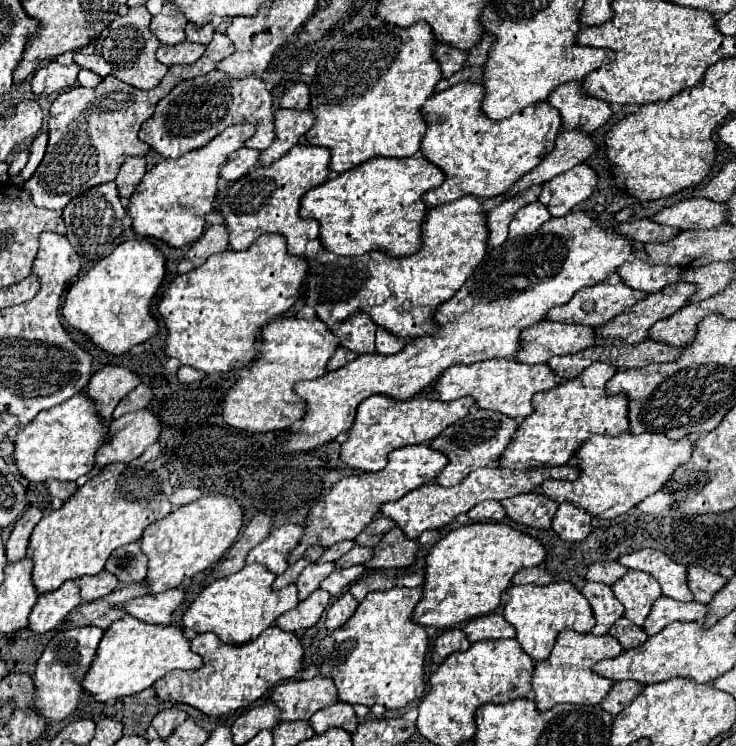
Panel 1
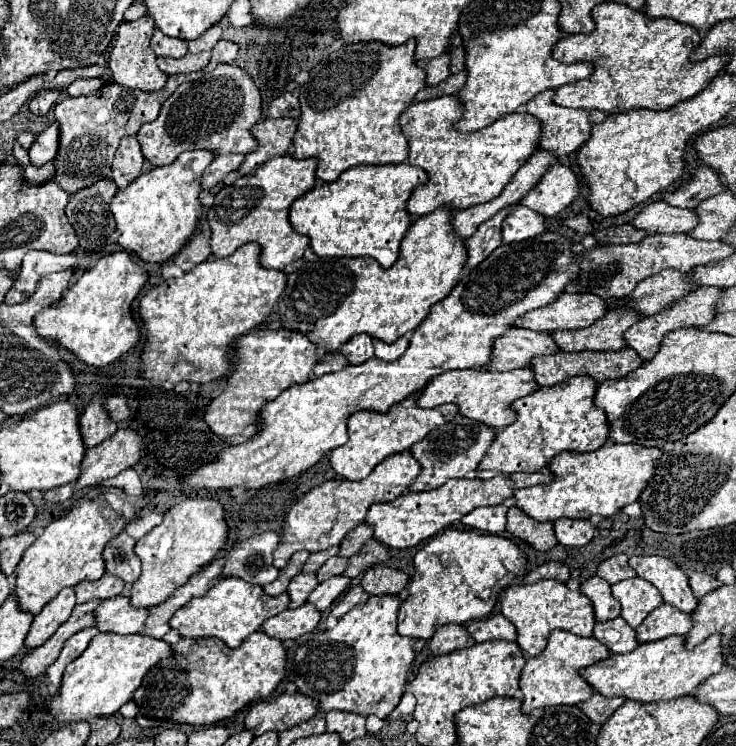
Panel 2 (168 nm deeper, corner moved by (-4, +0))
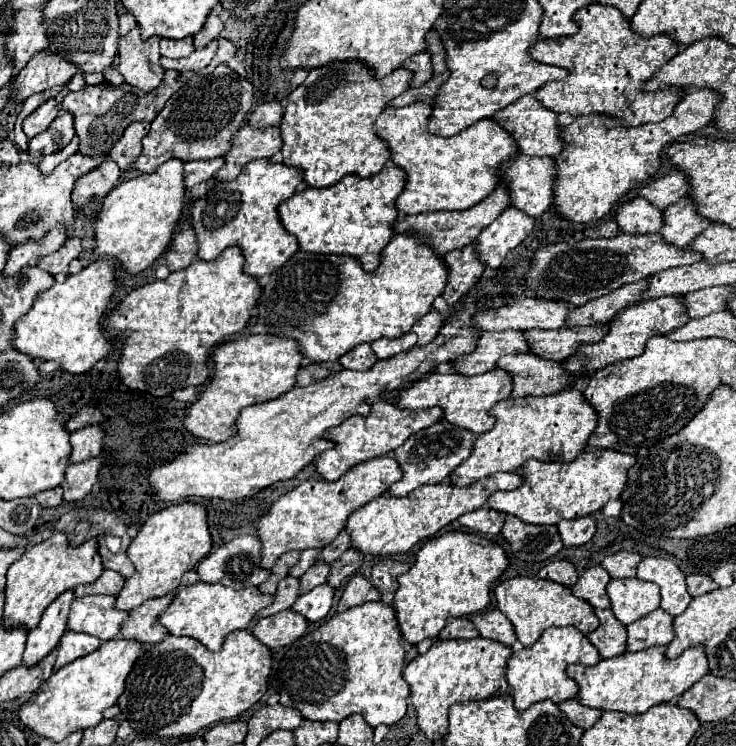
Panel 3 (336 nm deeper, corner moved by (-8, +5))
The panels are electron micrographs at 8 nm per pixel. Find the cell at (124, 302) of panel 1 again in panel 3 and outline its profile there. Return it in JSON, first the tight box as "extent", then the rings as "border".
{"extent":[14,260,116,374],"border":[[[96,260],[78,274],[66,276],[64,282],[52,284],[40,292],[32,308],[14,324],[14,350],[40,360],[56,360],[62,372],[84,374],[110,352],[110,340],[102,332],[102,320],[108,314],[110,296],[116,290],[116,264]]]}

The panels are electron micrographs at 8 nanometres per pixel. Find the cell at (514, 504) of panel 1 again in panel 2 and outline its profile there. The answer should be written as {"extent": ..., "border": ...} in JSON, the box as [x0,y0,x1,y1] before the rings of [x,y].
{"extent":[506,507,556,551],"border":[[[518,507],[508,509],[506,531],[510,531],[514,537],[528,541],[538,551],[548,551],[556,545],[554,523],[552,521],[536,521]]]}

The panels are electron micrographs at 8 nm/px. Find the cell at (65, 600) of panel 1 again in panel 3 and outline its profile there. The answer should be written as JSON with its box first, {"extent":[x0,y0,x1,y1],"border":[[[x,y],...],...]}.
{"extent":[22,590,74,668],"border":[[[72,590],[60,594],[42,614],[40,624],[28,632],[26,652],[22,656],[22,664],[26,668],[44,660],[58,644],[60,636],[66,632],[66,612],[70,610],[70,600],[74,598]]]}

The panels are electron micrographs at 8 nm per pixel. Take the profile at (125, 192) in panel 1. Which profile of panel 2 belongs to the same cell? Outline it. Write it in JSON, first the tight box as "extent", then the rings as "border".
{"extent":[112,137,144,189],"border":[[[136,137],[122,139],[116,157],[112,161],[112,181],[118,185],[118,189],[126,189],[140,173],[144,165],[144,155],[140,151],[140,145]]]}

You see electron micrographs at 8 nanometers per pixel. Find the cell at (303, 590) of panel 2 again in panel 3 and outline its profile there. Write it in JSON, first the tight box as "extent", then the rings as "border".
{"extent":[248,576,300,628],"border":[[[290,576],[282,578],[282,580],[278,582],[278,590],[276,590],[276,594],[274,594],[274,602],[272,602],[268,608],[264,608],[264,610],[260,610],[260,612],[256,614],[256,616],[252,618],[252,622],[248,624],[248,628],[252,628],[260,618],[266,618],[266,616],[270,616],[270,614],[288,610],[288,608],[296,602],[296,598],[298,598],[298,586],[300,586],[298,578],[290,578]]]}

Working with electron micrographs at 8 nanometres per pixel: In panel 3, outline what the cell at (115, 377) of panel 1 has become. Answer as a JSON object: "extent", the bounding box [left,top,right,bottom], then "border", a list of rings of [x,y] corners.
{"extent":[70,426,104,464],"border":[[[86,426],[70,434],[70,444],[72,444],[70,464],[80,464],[94,456],[100,456],[102,438],[104,438],[104,430],[100,426]]]}

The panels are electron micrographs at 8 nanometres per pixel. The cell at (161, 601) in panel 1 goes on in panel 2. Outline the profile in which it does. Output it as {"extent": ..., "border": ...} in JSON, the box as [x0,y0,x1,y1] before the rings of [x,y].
{"extent":[94,595,150,633],"border":[[[118,595],[114,599],[106,599],[100,603],[100,607],[94,611],[96,613],[96,627],[106,633],[140,633],[146,625],[146,619],[150,615],[150,609],[146,607],[132,607],[130,599],[124,595]]]}

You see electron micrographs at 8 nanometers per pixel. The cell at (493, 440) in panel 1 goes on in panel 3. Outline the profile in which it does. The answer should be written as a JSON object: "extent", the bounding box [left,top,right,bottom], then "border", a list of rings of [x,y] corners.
{"extent":[388,420,474,496],"border":[[[440,420],[436,424],[432,424],[426,430],[420,430],[416,434],[412,434],[400,448],[394,450],[394,460],[398,462],[400,470],[402,470],[402,478],[398,482],[394,482],[388,488],[390,496],[406,496],[412,490],[424,486],[424,484],[440,484],[444,482],[450,472],[462,462],[466,460],[466,456],[470,456],[470,448],[474,446],[474,434],[466,432],[462,428],[454,428],[454,424],[446,424],[446,420]]]}

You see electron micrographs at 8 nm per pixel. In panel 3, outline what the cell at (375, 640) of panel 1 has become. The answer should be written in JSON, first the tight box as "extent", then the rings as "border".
{"extent":[274,602,410,728],"border":[[[370,602],[332,616],[328,622],[310,630],[292,646],[288,646],[284,658],[280,660],[274,672],[274,678],[276,678],[276,690],[280,694],[280,704],[300,710],[304,720],[342,722],[352,714],[362,714],[366,724],[376,728],[380,724],[388,726],[396,724],[406,714],[406,702],[410,690],[408,684],[402,680],[402,668],[404,668],[404,648],[396,614],[384,602]]]}

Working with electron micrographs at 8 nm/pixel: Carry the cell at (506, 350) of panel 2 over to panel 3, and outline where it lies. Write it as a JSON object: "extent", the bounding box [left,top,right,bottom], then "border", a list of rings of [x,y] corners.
{"extent":[450,330,526,376],"border":[[[504,330],[504,332],[484,332],[478,336],[478,344],[474,352],[468,356],[458,356],[450,364],[462,376],[482,374],[494,368],[494,362],[506,354],[520,354],[526,350],[522,340],[522,332]]]}

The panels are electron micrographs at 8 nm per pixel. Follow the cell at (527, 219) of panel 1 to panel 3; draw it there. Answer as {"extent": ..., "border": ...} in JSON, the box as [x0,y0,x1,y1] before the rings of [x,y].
{"extent":[474,208,534,268],"border":[[[506,208],[490,226],[486,226],[476,242],[474,252],[488,268],[498,268],[510,250],[514,250],[534,228],[534,218],[518,212],[516,208]]]}

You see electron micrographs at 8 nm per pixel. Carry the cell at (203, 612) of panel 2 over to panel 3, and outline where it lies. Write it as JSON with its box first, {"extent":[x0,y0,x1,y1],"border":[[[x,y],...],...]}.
{"extent":[158,582,272,650],"border":[[[196,582],[192,586],[180,586],[176,590],[170,606],[158,616],[158,622],[174,636],[190,636],[202,642],[208,650],[220,650],[226,634],[244,630],[258,610],[270,606],[270,600],[272,596],[262,594],[256,586],[234,590],[222,588],[222,584]]]}

